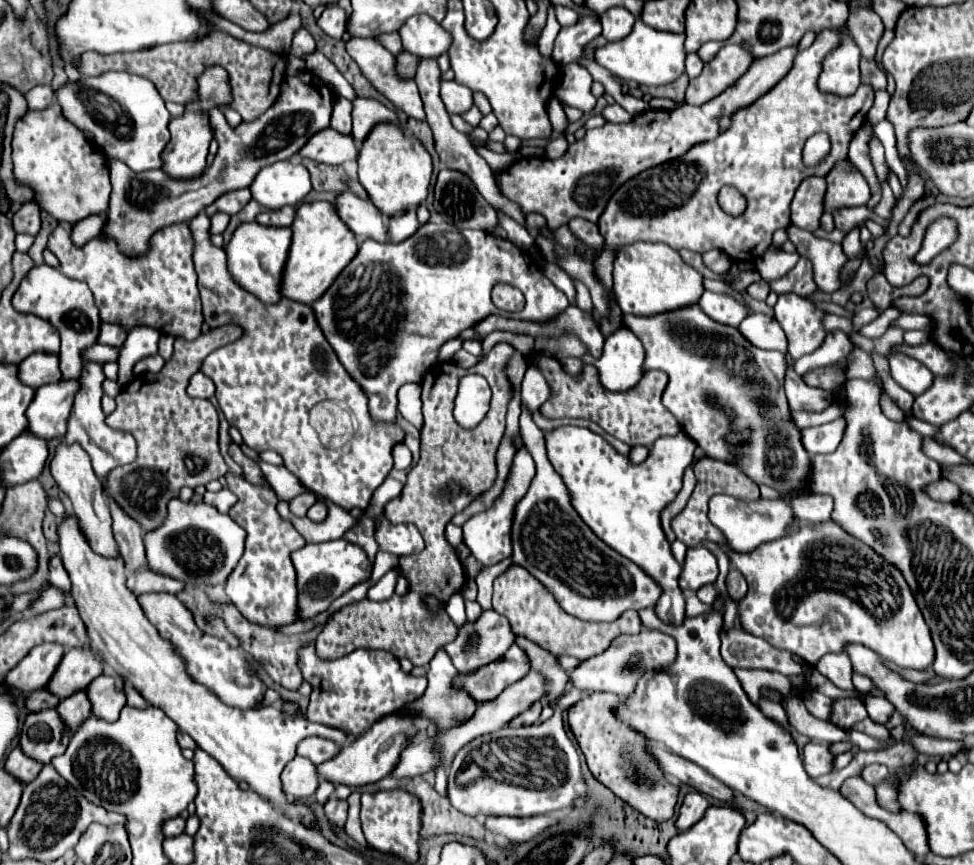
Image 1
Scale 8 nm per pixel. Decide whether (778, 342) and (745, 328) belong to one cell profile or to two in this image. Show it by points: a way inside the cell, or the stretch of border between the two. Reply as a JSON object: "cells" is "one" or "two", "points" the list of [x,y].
{"cells":"one","points":[[762,337]]}

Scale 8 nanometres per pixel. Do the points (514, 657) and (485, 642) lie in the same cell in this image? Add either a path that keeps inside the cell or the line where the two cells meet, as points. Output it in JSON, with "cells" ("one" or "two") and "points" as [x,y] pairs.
{"cells":"two","points":[[459,674],[471,673],[473,670],[480,669],[481,666],[497,661],[500,657],[504,656],[504,653],[515,642]]}

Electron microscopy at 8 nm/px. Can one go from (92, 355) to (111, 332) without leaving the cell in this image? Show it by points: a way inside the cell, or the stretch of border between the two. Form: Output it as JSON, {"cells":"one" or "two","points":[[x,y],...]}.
{"cells":"two","points":[[97,344],[109,345],[115,348],[120,348]]}

